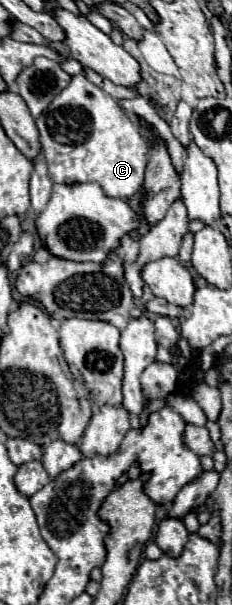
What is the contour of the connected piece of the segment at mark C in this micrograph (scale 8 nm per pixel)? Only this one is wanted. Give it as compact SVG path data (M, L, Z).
M73 75L71 83L49 103L35 121L41 153L53 183L97 181L109 197L129 199L143 185L147 141L117 101L93 85L85 75Z

